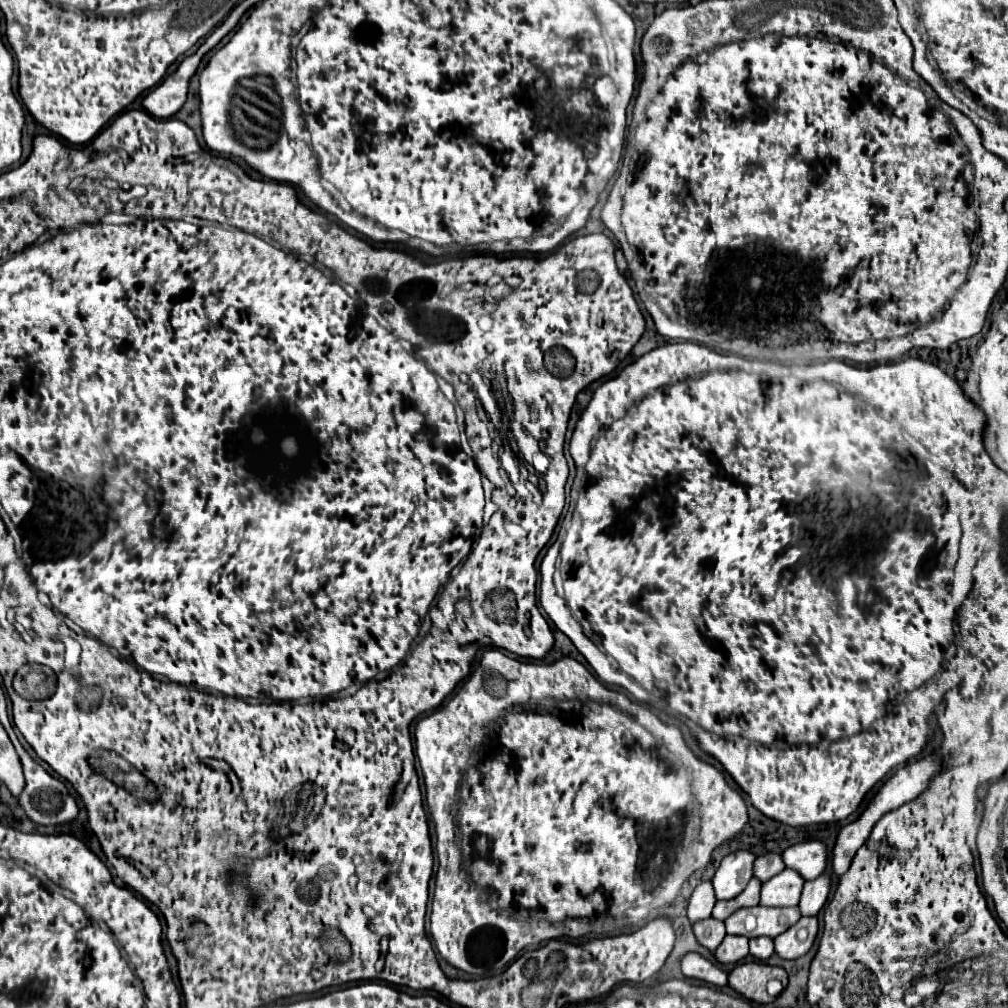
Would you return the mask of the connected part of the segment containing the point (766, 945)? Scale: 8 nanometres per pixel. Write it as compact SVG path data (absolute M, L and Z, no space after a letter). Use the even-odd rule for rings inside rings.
M757 937L749 941L749 955L753 955L759 961L765 961L773 955L773 939L769 937Z

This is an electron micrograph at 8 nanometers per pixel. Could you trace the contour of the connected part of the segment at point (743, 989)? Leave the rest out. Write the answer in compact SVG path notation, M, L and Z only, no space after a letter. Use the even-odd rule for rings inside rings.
M741 963L729 973L729 987L737 991L747 1001L765 1005L771 1003L773 997L765 991L765 985L769 979L779 979L783 985L787 985L787 973L781 967L771 967L765 963Z

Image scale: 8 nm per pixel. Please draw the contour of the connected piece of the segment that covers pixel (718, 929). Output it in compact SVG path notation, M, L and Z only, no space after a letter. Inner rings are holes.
M711 917L707 921L695 923L693 933L695 933L697 941L709 951L715 951L719 947L719 943L723 941L723 937L727 935L723 921L717 921L717 919L711 919Z

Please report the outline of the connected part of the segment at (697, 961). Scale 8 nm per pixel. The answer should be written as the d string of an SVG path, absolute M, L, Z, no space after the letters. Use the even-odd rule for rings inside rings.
M687 953L681 959L681 973L687 979L699 979L715 987L727 985L727 973L721 971L717 965L709 963L707 959L703 959L699 953Z

